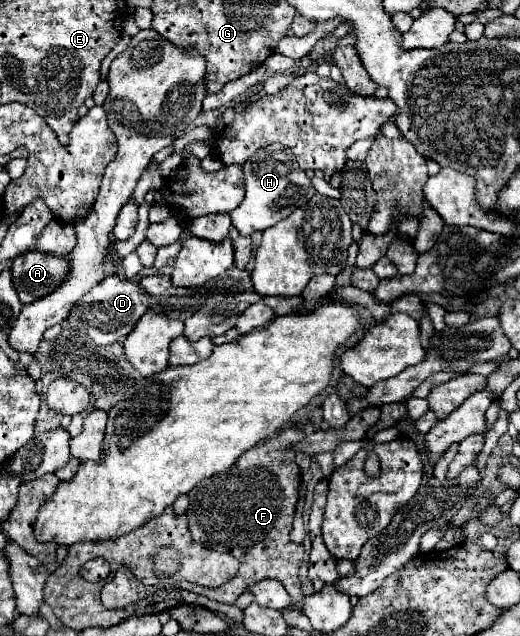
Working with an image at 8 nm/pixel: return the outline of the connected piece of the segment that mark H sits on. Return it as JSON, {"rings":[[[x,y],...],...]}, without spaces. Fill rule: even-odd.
{"rings":[[[279,143],[259,149],[247,163],[243,163],[243,173],[245,199],[235,211],[229,213],[233,225],[243,231],[243,235],[251,235],[253,231],[265,231],[267,227],[289,217],[297,207],[305,205],[315,195],[311,179],[305,171],[299,169],[293,151]]]}

